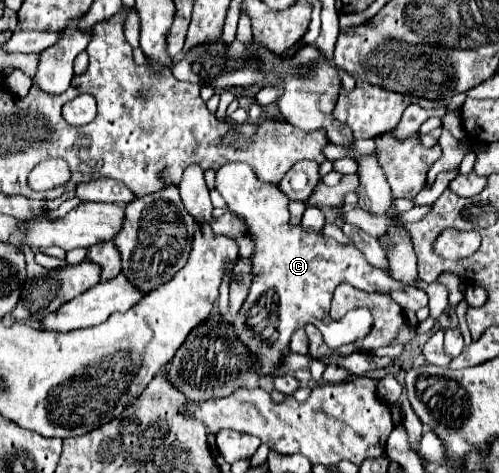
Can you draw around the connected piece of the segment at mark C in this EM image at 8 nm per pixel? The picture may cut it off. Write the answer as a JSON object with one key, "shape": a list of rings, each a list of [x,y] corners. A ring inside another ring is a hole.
{"shape":[[[228,163],[226,167],[220,167],[216,171],[216,191],[226,199],[228,209],[240,217],[244,217],[244,223],[248,227],[248,235],[254,239],[254,253],[252,253],[252,265],[254,265],[254,281],[250,287],[250,293],[238,311],[238,317],[234,319],[234,327],[238,333],[238,339],[250,347],[250,351],[260,359],[260,373],[268,375],[278,365],[280,357],[288,353],[290,337],[296,329],[302,329],[306,323],[320,323],[328,321],[330,301],[334,295],[334,289],[340,283],[350,283],[362,291],[378,291],[388,293],[402,309],[418,311],[420,307],[428,305],[428,295],[424,289],[418,287],[404,287],[404,283],[396,283],[388,273],[372,267],[366,263],[364,255],[354,245],[338,245],[332,239],[326,239],[324,235],[316,235],[312,231],[304,231],[300,225],[292,227],[288,223],[288,203],[290,199],[286,193],[282,193],[278,183],[262,183],[256,179],[254,171],[246,163]]]}

